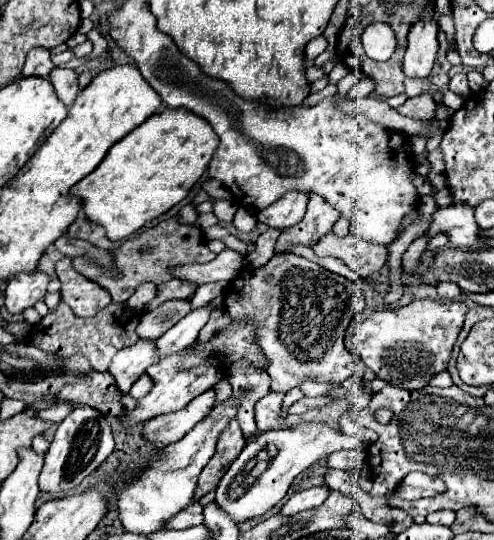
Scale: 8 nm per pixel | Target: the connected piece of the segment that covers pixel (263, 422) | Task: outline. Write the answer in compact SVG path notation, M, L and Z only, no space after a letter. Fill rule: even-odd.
M270 391L264 399L260 399L260 403L256 403L256 425L258 425L260 433L292 427L292 425L284 423L284 417L280 417L282 399L284 399L284 395L276 395Z

